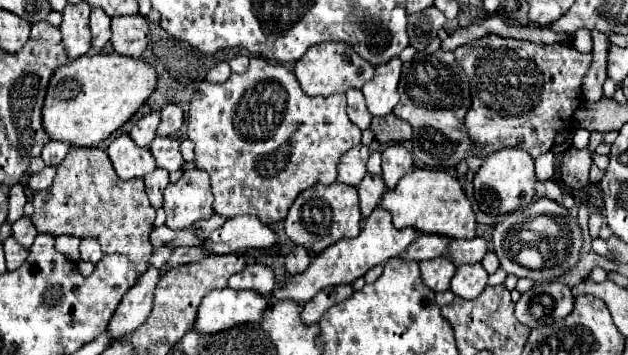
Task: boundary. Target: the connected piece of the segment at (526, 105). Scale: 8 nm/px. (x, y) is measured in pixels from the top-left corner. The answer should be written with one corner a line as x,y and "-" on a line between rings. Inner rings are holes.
498,35
476,39
458,47
454,53
472,89
472,107
464,125
472,141
486,155
516,147
536,159
552,149
558,133
570,129
572,115
582,103
582,77
590,67
590,53
584,55
570,43
540,45

